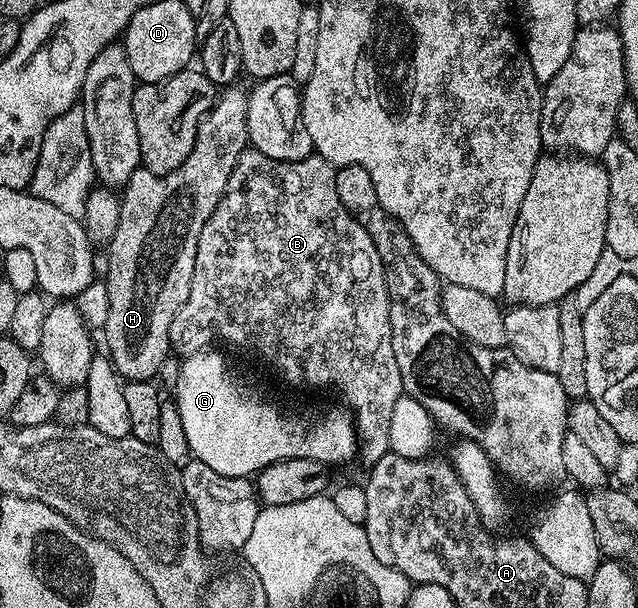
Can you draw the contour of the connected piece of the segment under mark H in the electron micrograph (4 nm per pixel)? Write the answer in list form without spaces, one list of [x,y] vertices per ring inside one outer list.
[[[227,86],[215,97],[215,106],[199,123],[199,133],[193,150],[177,170],[164,176],[154,176],[140,167],[121,189],[119,221],[107,249],[107,277],[109,316],[103,323],[101,335],[107,339],[106,355],[124,381],[151,380],[154,372],[167,360],[172,351],[171,327],[173,318],[189,298],[193,270],[197,258],[197,242],[205,222],[217,210],[217,202],[225,194],[227,180],[233,174],[243,152],[248,151],[247,92],[239,86]]]

